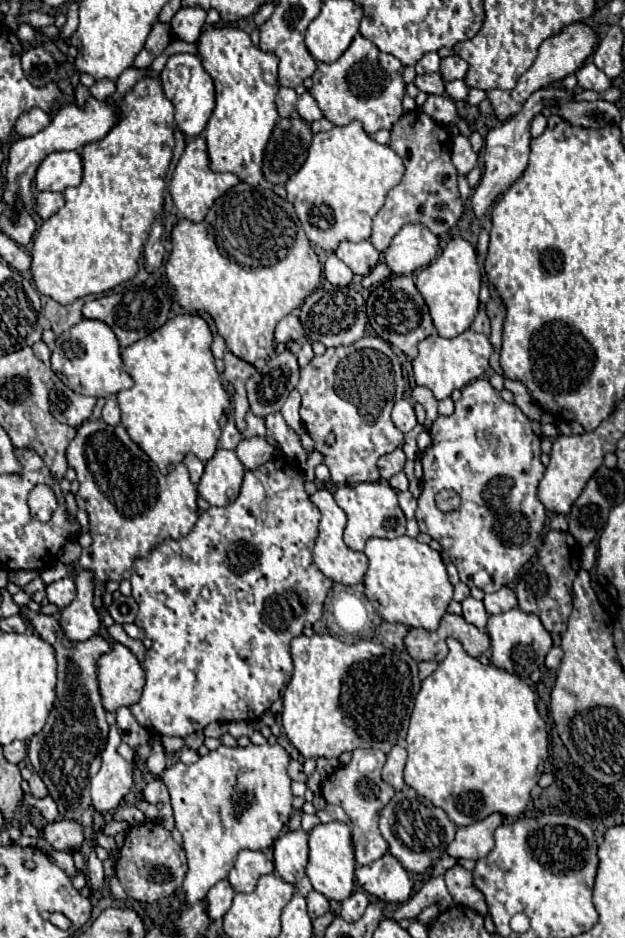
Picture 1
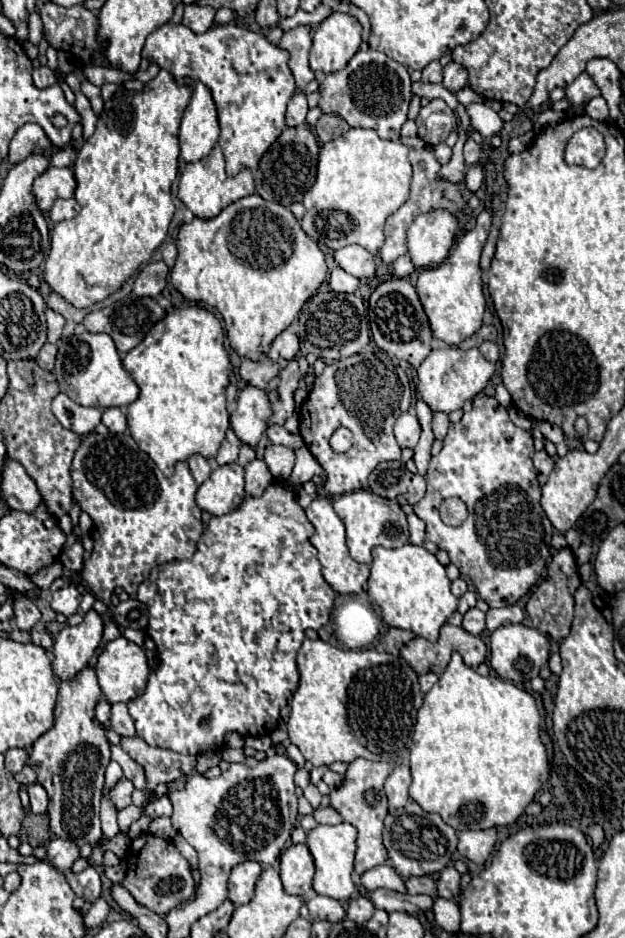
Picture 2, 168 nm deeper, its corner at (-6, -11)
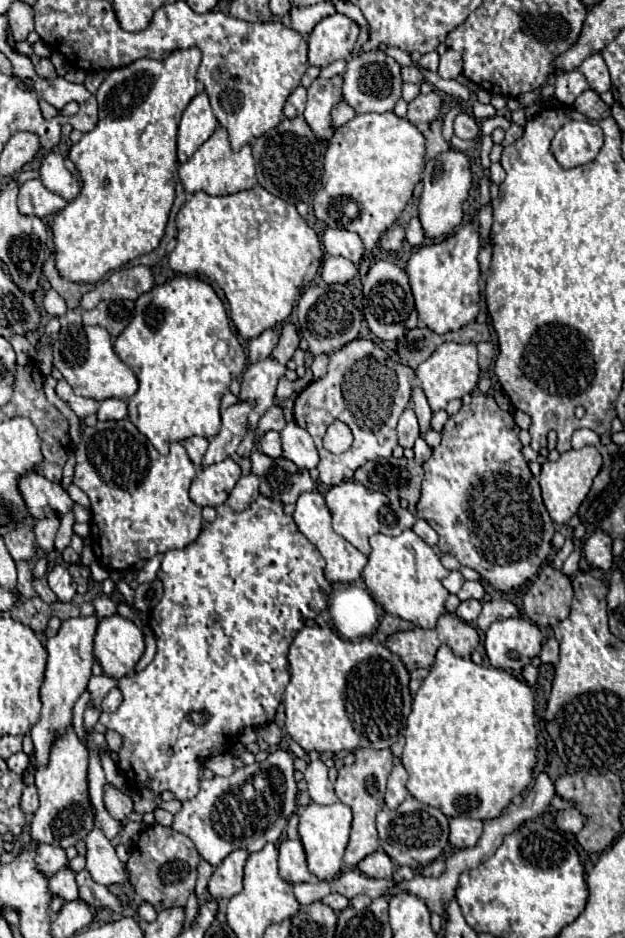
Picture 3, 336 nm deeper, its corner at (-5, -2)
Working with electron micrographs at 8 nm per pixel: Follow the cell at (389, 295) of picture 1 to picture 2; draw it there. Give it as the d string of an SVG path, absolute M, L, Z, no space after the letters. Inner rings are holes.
M390 279L382 283L368 301L368 317L370 317L370 331L376 341L376 345L386 351L388 355L394 355L398 359L406 359L412 367L420 367L420 363L428 357L432 329L428 323L428 317L422 309L422 303L418 299L416 289L408 279Z

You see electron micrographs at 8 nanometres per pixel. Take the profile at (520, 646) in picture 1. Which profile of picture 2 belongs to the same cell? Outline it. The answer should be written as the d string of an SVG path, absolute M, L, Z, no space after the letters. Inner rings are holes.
M526 625L498 627L490 639L490 665L502 677L514 681L518 687L528 687L530 679L538 677L538 671L548 663L550 641L544 633Z

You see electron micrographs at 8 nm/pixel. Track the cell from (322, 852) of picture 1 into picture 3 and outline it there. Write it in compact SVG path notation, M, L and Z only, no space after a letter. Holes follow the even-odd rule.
M311 802L299 808L299 838L305 848L307 866L319 880L331 880L339 876L343 852L349 840L349 828L351 828L351 808L343 802L335 802L327 806Z

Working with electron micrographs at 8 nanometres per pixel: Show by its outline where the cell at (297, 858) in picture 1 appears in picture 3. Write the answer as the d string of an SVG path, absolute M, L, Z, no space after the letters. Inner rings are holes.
M283 840L279 844L279 876L289 884L313 880L305 862L301 840Z

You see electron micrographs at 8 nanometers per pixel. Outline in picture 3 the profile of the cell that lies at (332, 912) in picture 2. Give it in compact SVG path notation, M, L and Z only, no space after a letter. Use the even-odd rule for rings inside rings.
M329 894L321 902L327 904L327 906L331 906L335 912L341 912L341 910L345 910L349 906L349 900L345 896L341 896L341 894Z

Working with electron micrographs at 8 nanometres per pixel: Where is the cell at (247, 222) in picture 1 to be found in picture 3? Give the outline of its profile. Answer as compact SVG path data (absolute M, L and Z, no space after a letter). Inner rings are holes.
M255 186L229 196L209 196L205 192L195 192L193 198L177 212L177 246L169 254L169 264L179 274L205 276L223 288L229 300L231 320L237 332L249 340L269 328L275 328L291 314L301 288L305 288L319 272L321 258L321 242L313 228L309 228L309 224L299 216L297 208L285 204L265 188Z

